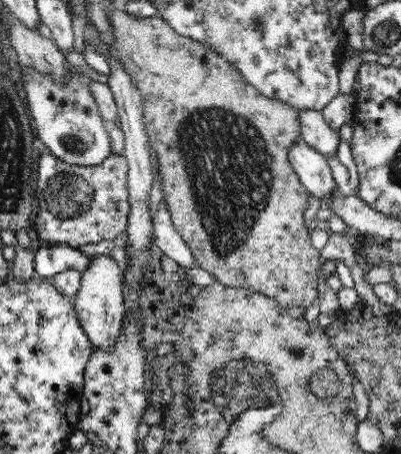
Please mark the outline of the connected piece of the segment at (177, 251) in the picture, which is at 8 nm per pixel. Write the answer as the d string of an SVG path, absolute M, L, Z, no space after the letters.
M165 198L159 203L159 209L157 209L157 213L153 213L152 219L155 245L165 253L165 256L177 261L187 270L198 268L193 252L173 226Z

